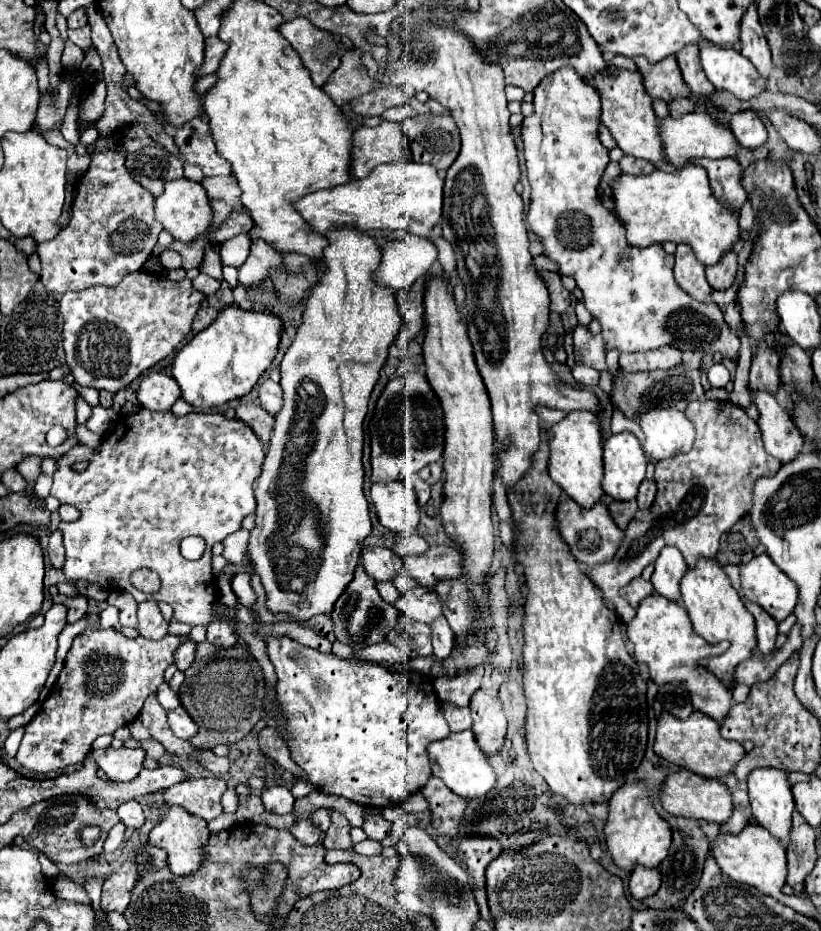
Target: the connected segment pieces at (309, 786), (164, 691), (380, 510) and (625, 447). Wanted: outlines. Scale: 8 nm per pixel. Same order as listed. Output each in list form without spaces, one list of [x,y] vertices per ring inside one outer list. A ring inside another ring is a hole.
[[[298,778],[298,780],[294,782],[294,786],[292,786],[290,792],[294,794],[294,798],[304,798],[304,796],[310,794],[312,790],[316,790],[312,782],[306,782],[306,780],[300,780],[300,778]]]
[[[164,682],[160,688],[158,688],[158,702],[160,702],[160,706],[164,708],[164,710],[172,710],[172,708],[176,708],[176,706],[180,706],[180,700],[178,700],[178,696],[170,690],[170,686]]]
[[[408,482],[372,484],[372,502],[384,528],[398,534],[412,534],[420,522],[420,506]]]
[[[632,432],[610,436],[604,442],[604,492],[614,500],[634,500],[646,464],[646,454]]]

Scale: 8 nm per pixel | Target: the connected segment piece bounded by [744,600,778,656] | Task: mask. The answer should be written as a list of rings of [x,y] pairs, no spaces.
[[[744,600],[748,612],[756,618],[756,634],[758,634],[758,650],[760,654],[768,656],[776,650],[776,636],[778,636],[778,628],[776,628],[776,620],[762,610],[758,604],[750,604],[748,600]]]

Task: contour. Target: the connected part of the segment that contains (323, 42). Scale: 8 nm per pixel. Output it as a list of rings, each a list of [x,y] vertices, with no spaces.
[[[304,18],[282,22],[278,30],[302,58],[302,64],[310,72],[314,84],[324,86],[328,76],[340,66],[340,58],[346,50],[342,40],[332,32],[316,28]]]

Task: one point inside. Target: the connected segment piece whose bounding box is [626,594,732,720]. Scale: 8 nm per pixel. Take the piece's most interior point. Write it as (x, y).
(663, 638)

